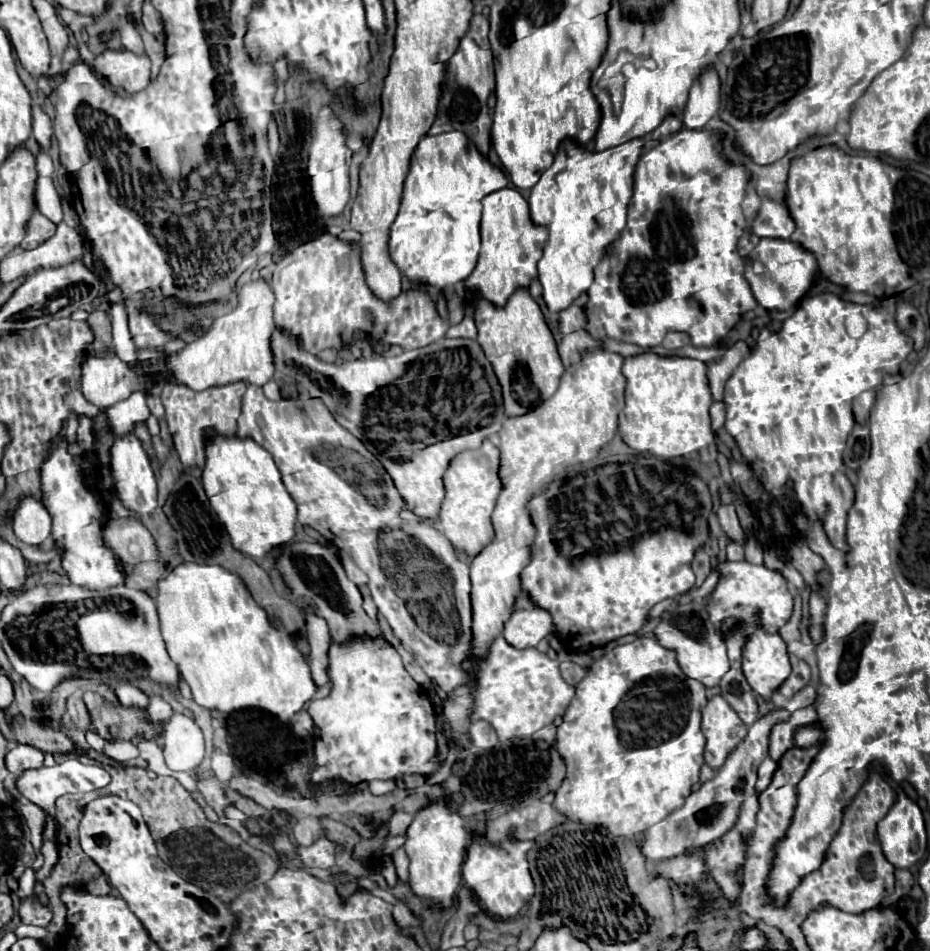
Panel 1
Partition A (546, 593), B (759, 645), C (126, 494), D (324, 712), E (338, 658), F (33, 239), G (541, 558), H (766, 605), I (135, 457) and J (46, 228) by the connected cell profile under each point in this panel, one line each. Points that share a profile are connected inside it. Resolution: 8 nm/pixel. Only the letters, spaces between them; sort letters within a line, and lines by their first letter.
A G
B
C I
D E
F J
H

